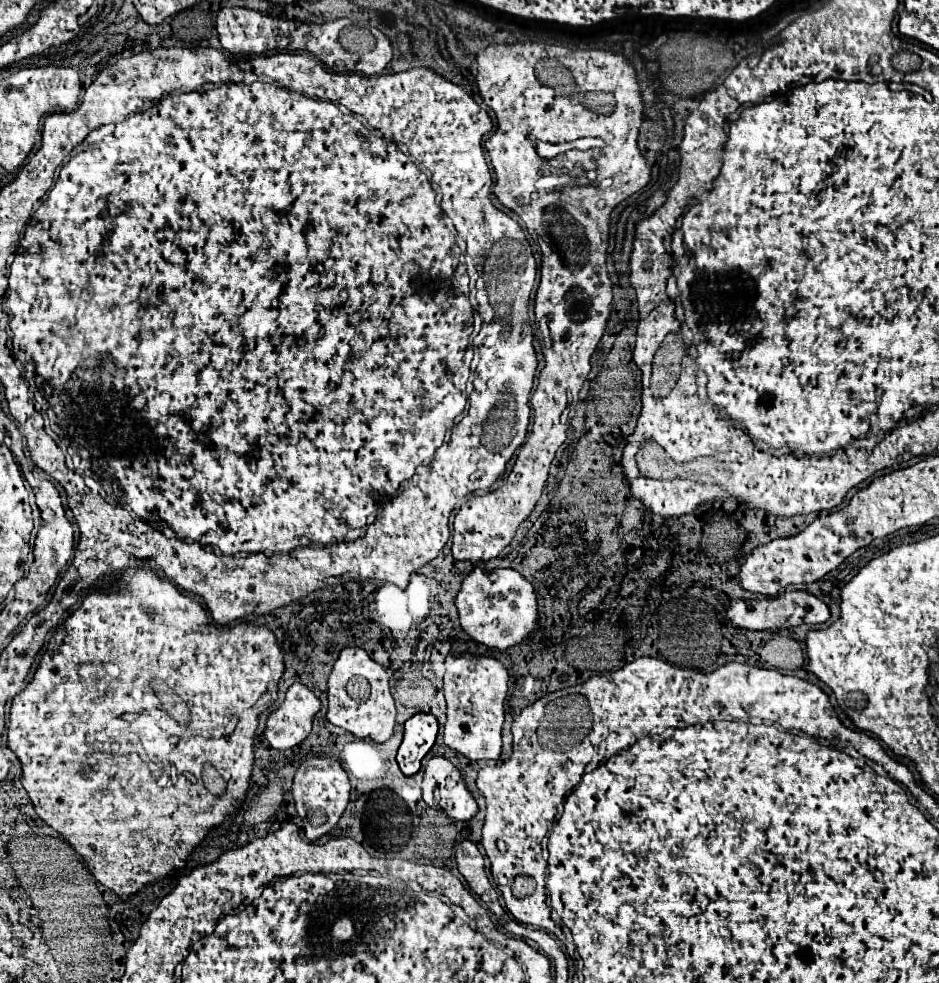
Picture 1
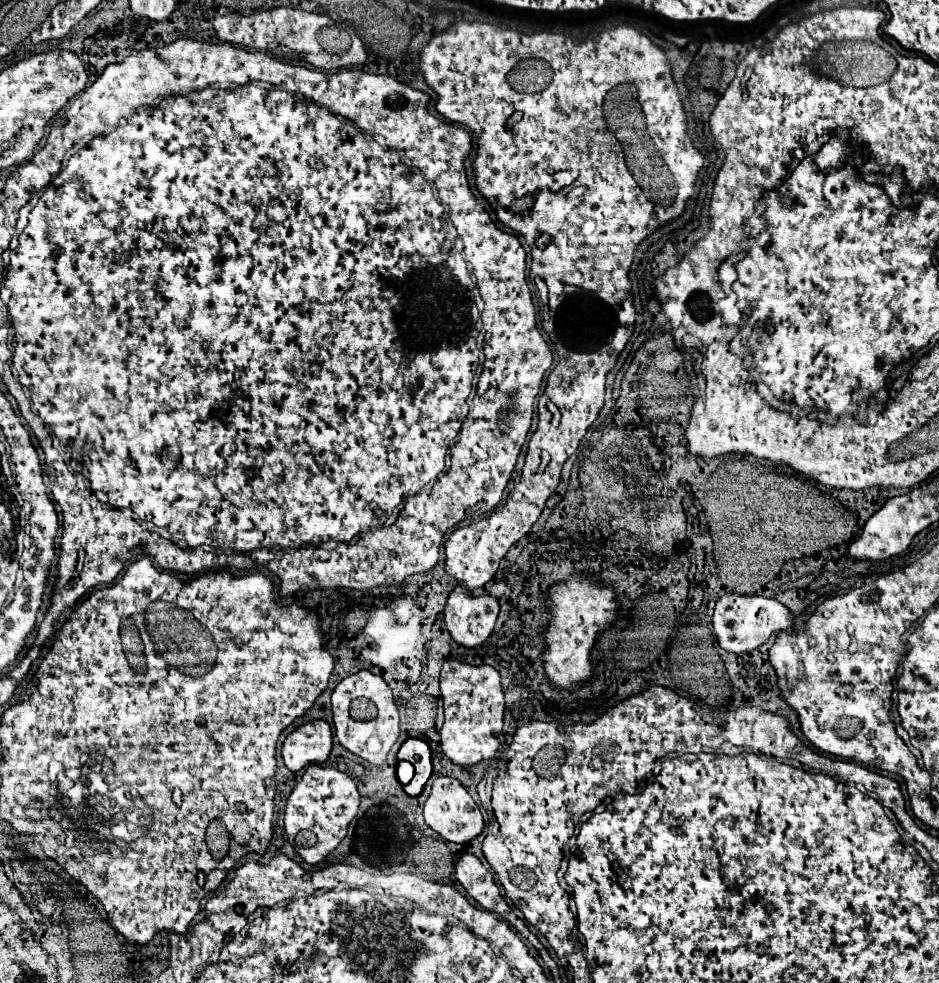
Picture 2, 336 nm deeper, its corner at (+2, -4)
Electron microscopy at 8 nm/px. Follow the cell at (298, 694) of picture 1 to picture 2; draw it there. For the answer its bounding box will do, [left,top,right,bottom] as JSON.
[282,719,332,771]

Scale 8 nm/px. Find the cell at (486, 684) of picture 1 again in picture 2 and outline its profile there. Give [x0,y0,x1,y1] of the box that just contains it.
[440,659,504,765]

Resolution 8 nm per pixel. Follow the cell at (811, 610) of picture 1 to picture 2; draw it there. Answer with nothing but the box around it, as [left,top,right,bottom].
[712,593,794,655]

